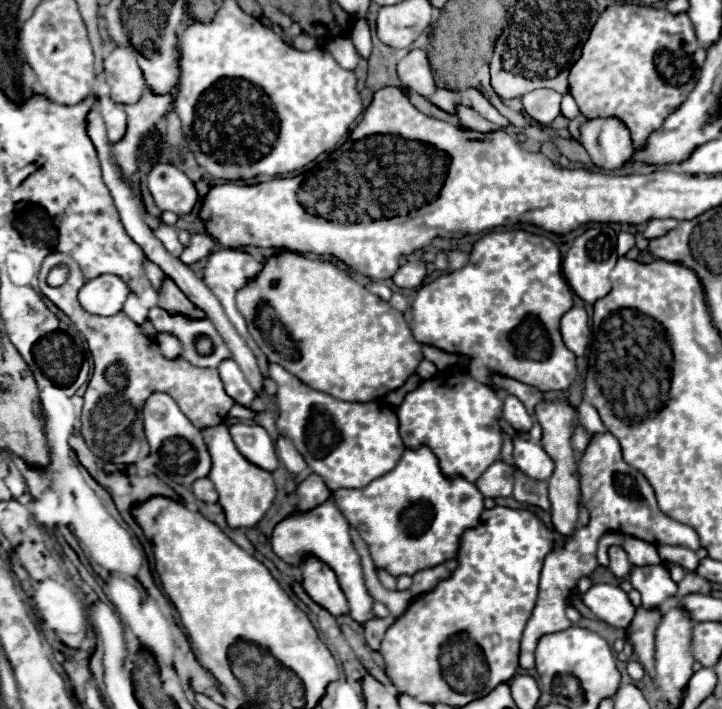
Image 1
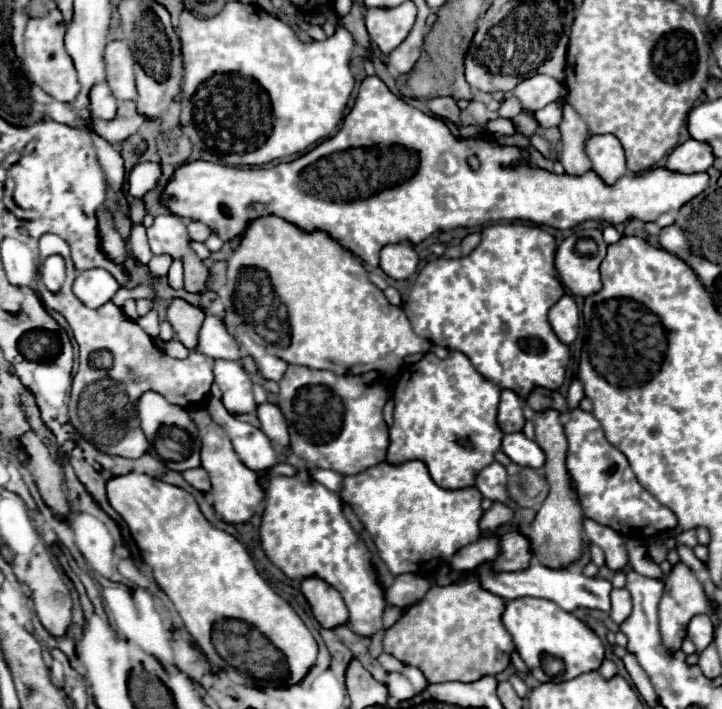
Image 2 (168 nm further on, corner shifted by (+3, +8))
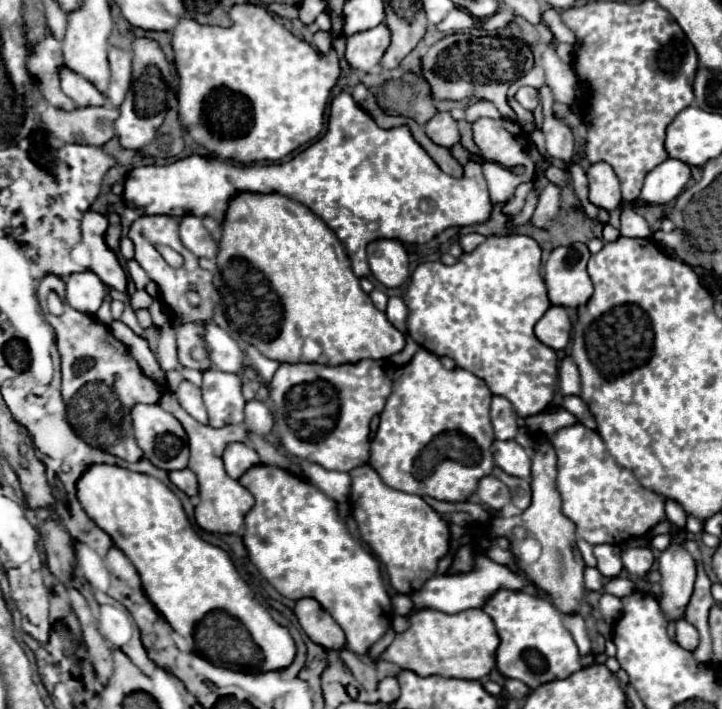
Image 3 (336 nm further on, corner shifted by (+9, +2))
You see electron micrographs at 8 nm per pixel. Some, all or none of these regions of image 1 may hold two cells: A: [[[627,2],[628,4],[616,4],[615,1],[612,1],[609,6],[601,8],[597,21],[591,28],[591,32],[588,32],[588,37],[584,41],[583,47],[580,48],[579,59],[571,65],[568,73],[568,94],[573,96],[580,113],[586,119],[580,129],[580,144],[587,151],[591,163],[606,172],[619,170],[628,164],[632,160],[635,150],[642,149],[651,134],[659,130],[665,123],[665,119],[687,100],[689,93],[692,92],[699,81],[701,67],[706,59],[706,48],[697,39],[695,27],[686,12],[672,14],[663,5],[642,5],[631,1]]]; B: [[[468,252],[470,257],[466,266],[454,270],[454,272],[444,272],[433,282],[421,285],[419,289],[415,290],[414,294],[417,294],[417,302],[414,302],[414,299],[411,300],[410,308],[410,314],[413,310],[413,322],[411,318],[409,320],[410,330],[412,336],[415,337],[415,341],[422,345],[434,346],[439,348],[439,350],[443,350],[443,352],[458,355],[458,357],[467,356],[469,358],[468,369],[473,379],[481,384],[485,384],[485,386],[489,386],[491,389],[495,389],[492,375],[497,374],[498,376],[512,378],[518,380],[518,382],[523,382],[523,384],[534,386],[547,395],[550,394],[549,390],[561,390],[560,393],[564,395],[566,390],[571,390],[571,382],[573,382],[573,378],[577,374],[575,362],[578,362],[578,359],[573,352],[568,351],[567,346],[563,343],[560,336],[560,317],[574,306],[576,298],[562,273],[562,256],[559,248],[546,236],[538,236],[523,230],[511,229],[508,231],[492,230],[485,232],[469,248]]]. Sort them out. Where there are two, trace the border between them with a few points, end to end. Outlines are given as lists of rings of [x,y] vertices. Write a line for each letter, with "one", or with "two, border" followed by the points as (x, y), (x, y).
A: two, border (586, 120), (610, 116), (616, 118), (627, 130), (634, 150)
B: one

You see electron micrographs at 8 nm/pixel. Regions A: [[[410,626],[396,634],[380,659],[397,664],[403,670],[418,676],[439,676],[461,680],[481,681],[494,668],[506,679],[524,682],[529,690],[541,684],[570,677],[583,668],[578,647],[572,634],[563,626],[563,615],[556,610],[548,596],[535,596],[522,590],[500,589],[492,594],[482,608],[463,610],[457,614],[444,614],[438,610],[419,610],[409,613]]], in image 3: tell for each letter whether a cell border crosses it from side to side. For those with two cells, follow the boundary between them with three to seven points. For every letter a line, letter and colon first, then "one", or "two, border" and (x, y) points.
A: two, border (481, 608), (492, 620), (499, 640), (495, 649), (495, 667)

